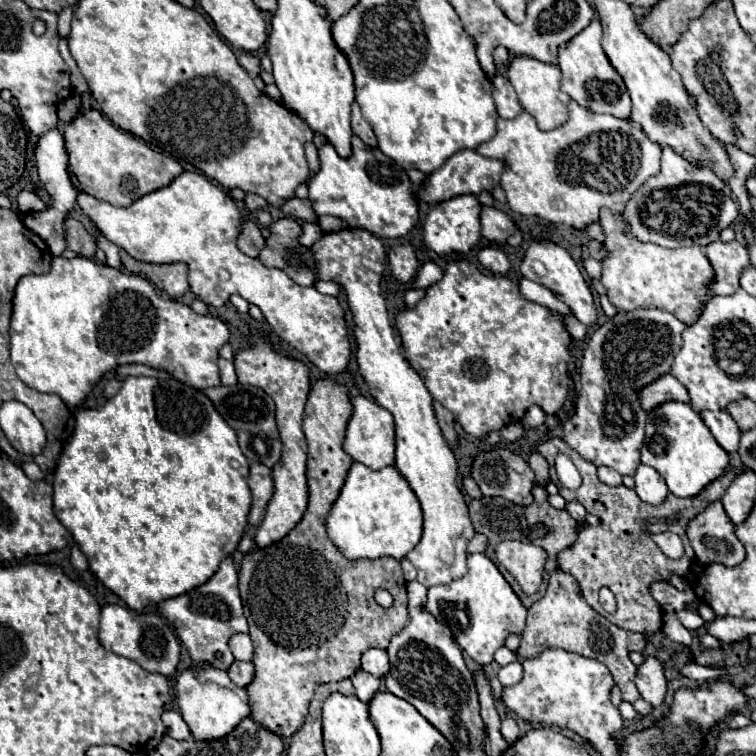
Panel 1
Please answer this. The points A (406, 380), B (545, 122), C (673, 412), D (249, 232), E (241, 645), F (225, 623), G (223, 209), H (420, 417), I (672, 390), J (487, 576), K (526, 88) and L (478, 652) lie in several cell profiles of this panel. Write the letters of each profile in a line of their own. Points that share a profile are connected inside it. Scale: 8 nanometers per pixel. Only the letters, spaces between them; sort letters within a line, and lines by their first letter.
A H
B K
C
D
E
F
G
I
J L

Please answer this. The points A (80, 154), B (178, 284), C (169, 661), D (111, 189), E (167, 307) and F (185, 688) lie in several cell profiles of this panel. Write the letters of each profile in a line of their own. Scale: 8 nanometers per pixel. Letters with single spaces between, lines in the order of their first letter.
A D
B
C
E
F

